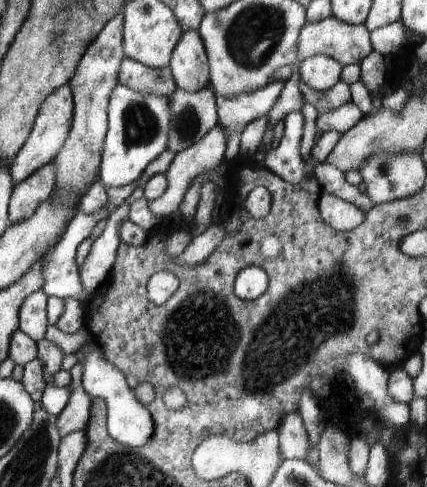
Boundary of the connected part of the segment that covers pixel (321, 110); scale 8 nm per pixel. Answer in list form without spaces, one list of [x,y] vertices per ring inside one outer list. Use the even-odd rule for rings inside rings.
[[[342,80],[338,81],[332,89],[324,91],[324,93],[310,89],[304,81],[301,81],[300,91],[302,91],[305,101],[318,111],[318,115],[326,115],[341,105],[351,102],[350,87],[348,83]]]

